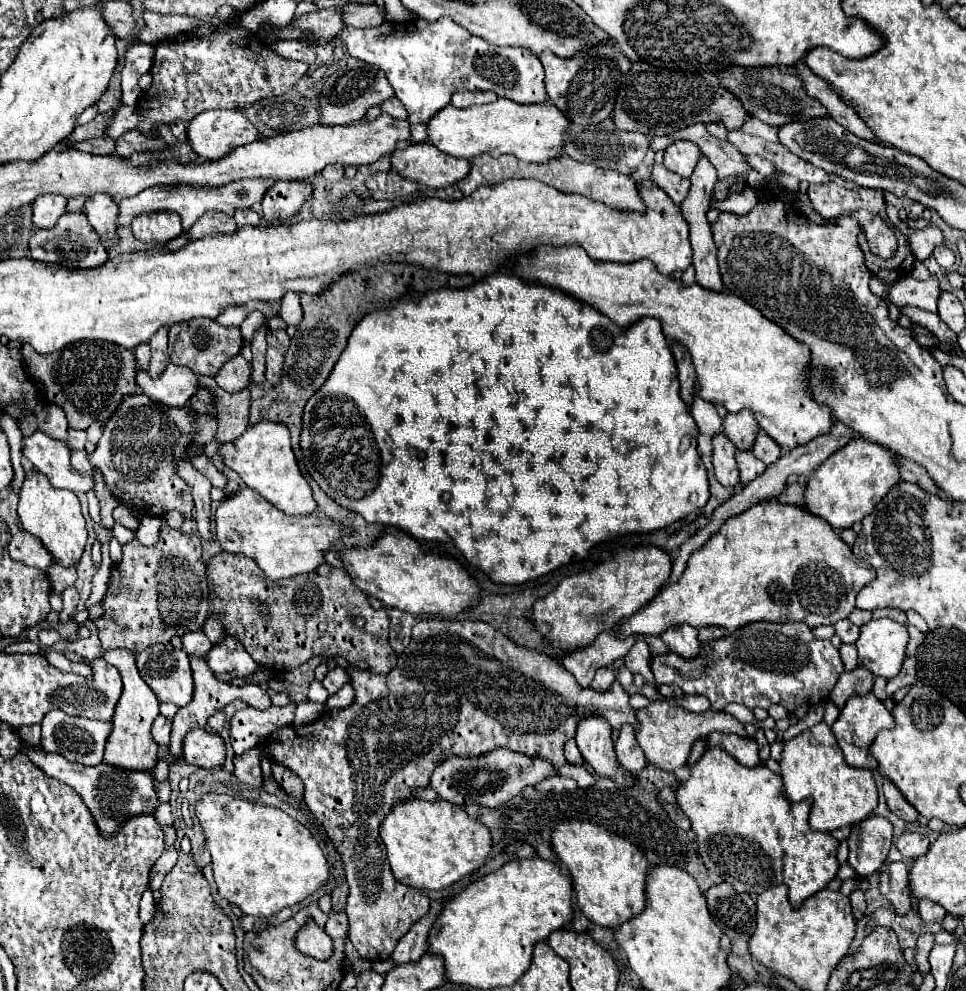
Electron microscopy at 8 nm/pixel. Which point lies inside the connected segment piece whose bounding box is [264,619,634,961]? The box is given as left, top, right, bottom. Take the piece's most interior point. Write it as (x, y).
(461, 688)

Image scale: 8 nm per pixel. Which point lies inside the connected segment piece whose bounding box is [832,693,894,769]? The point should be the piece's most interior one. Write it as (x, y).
(862, 717)

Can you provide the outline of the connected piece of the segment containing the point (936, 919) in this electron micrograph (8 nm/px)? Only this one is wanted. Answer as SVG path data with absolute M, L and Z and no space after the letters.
M920 903L918 913L926 923L942 923L944 915L946 915L944 907L938 907L936 903Z

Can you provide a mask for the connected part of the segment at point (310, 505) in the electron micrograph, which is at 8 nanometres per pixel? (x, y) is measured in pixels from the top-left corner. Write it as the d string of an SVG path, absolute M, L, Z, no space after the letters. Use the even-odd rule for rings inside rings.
M260 421L248 427L236 441L222 443L218 447L218 457L222 465L236 471L244 483L268 499L274 507L284 511L286 515L310 515L316 509L316 501L312 497L312 489L304 475L298 469L296 457L290 447L290 433L282 423Z

